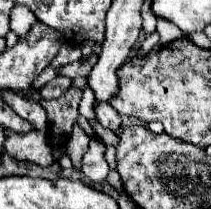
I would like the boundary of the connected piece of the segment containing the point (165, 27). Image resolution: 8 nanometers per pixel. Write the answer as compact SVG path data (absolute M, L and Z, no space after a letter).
M157 17L156 30L160 36L160 44L167 45L168 43L183 37L181 31L170 21Z

